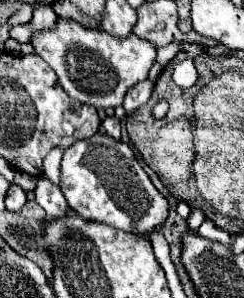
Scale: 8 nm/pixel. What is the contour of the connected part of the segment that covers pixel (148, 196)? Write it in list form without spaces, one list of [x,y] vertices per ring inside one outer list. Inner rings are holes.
[[[100,132],[86,142],[80,140],[64,150],[60,188],[68,206],[84,220],[106,222],[124,232],[148,234],[152,228],[160,226],[168,214],[166,198],[150,182],[132,146]]]

